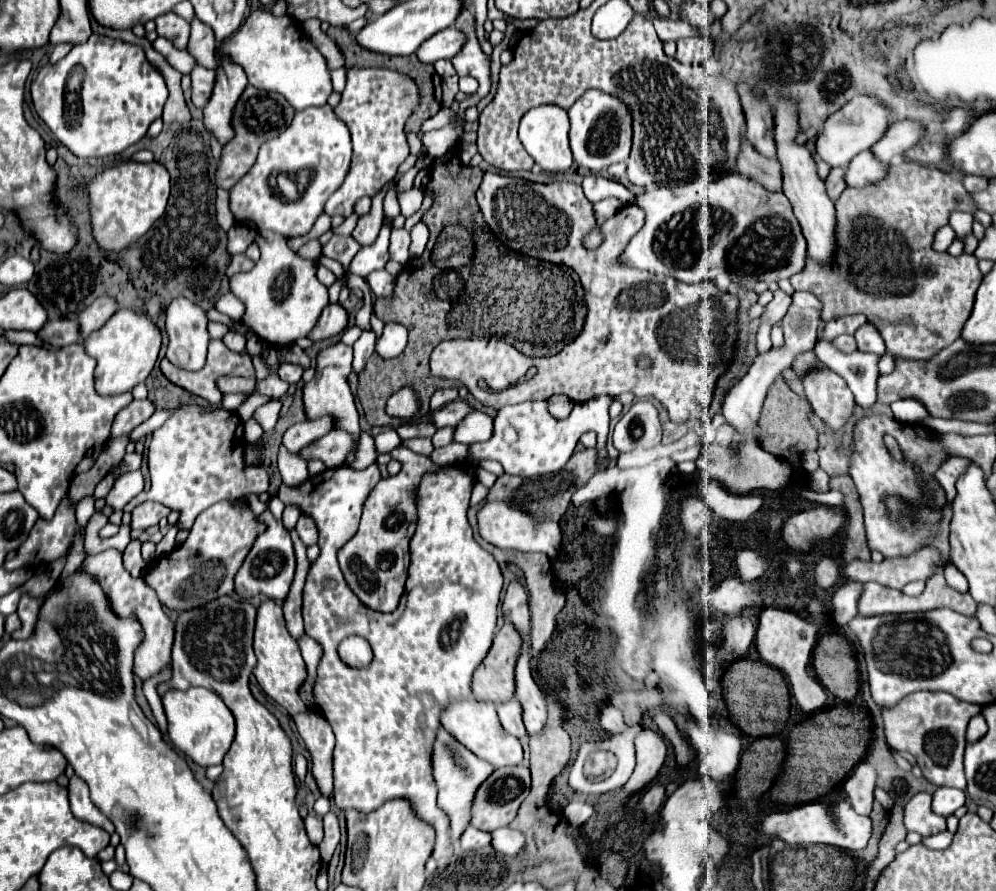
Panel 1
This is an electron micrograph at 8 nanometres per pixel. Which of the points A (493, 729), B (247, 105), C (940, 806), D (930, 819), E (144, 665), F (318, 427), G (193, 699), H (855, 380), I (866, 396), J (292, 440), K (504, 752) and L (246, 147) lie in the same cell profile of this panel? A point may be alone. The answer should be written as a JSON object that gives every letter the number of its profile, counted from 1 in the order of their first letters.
{"A":1,"B":2,"C":3,"D":4,"E":5,"F":6,"G":7,"H":8,"I":8,"J":6,"K":1,"L":2}

